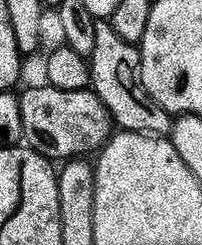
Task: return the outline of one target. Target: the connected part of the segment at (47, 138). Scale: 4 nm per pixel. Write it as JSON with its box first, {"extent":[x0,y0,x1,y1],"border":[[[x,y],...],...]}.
{"extent":[16,84,107,160],"border":[[[48,84],[29,86],[16,95],[19,115],[22,116],[24,145],[37,150],[50,160],[67,160],[74,154],[85,154],[87,150],[100,151],[105,144],[107,111],[97,93],[86,88],[67,91]]]}

